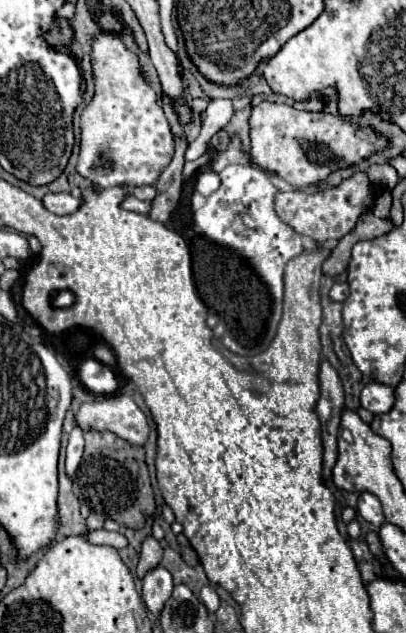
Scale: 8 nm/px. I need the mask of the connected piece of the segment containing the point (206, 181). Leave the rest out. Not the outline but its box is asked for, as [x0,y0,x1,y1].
[197,169,221,195]

